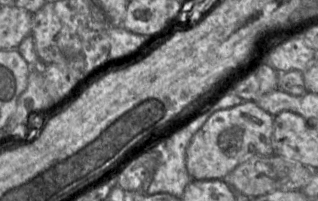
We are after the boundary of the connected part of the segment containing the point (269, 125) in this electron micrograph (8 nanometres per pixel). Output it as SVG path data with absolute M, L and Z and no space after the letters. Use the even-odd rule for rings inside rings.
M245 101L242 104L212 114L193 135L186 149L186 167L192 180L223 179L239 164L254 156L274 154L273 125L274 116L263 110L256 101Z

